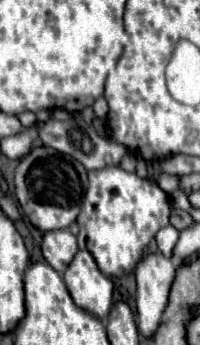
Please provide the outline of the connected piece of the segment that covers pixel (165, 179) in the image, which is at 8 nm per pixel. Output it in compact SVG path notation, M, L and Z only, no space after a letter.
M161 173L157 182L162 190L164 190L167 194L170 194L171 192L179 188L180 176Z

